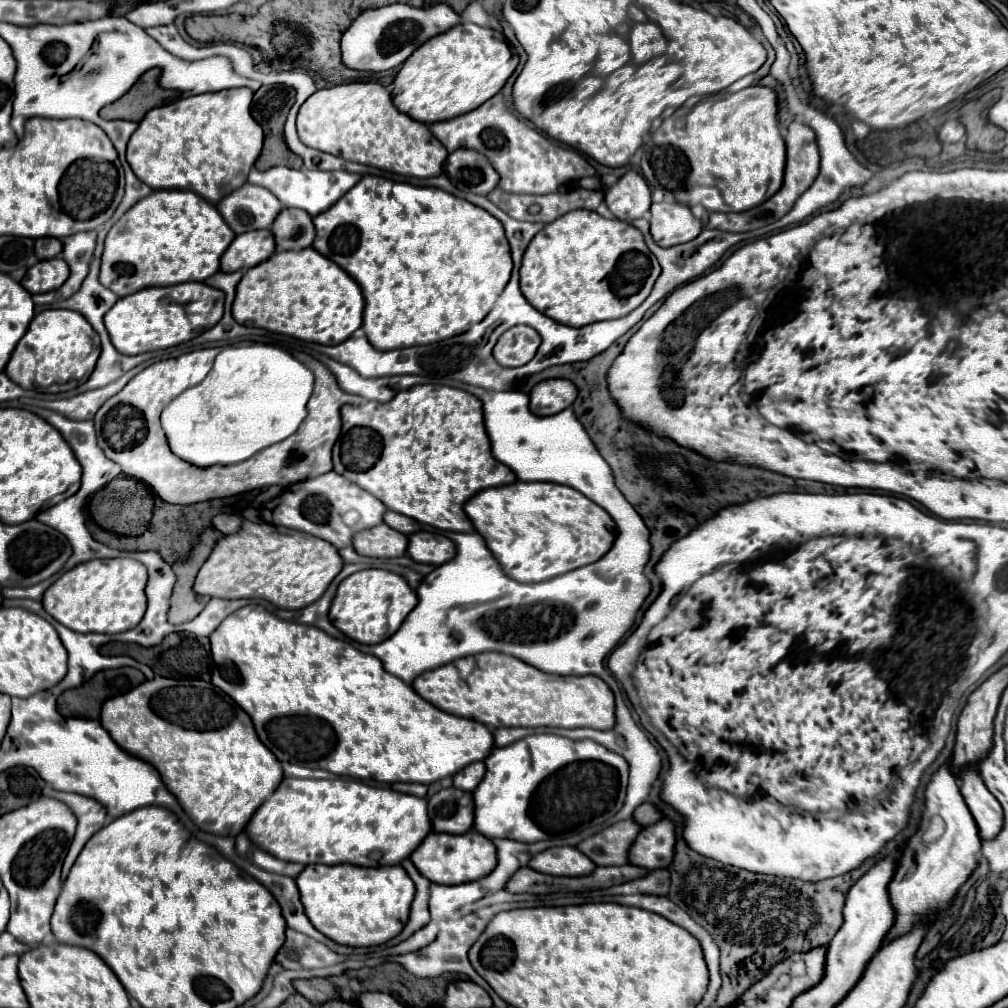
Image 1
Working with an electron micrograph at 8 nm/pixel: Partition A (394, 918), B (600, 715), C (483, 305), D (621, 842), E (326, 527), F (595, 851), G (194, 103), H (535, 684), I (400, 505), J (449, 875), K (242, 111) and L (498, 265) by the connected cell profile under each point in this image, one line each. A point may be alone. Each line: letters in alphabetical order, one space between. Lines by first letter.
A
B H
C L
D F
E
G K
I
J

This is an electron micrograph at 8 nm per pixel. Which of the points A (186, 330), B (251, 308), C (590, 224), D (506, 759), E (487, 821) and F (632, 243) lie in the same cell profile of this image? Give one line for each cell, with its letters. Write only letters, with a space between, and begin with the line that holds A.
A
B
C F
D E

